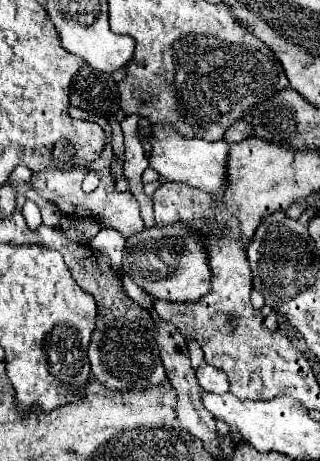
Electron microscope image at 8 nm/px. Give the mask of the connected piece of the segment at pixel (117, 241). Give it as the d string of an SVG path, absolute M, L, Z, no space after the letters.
M102 227L100 232L90 241L90 245L94 249L98 249L100 253L104 253L106 257L110 257L116 263L116 267L122 267L122 255L124 255L124 245L126 245L124 235L120 235L112 228Z

